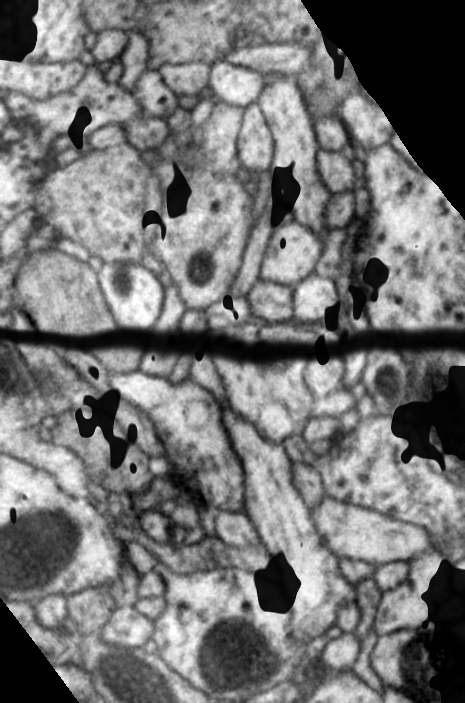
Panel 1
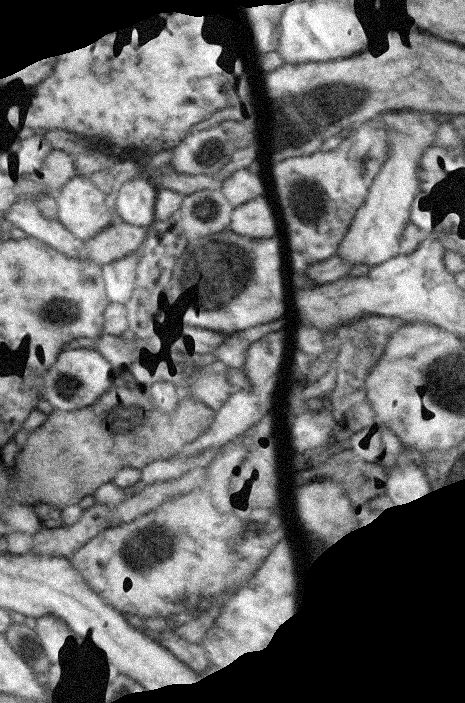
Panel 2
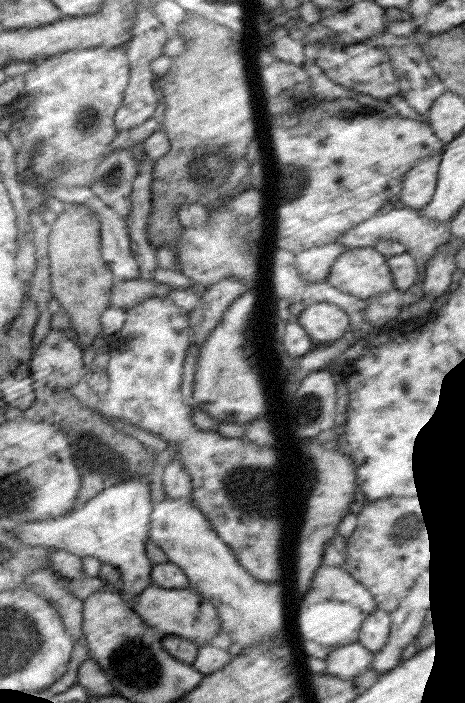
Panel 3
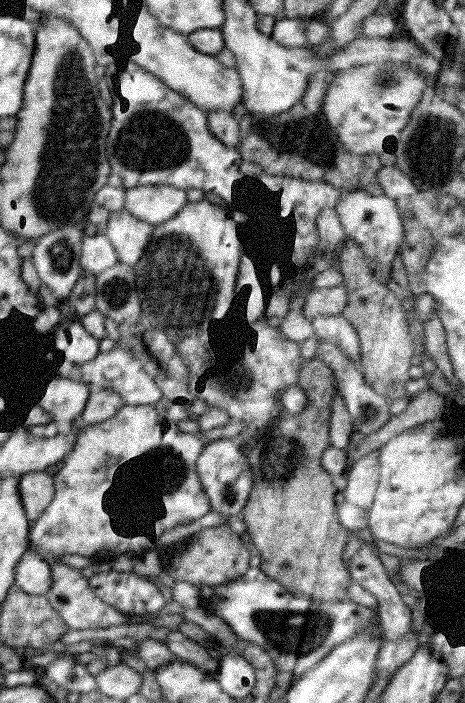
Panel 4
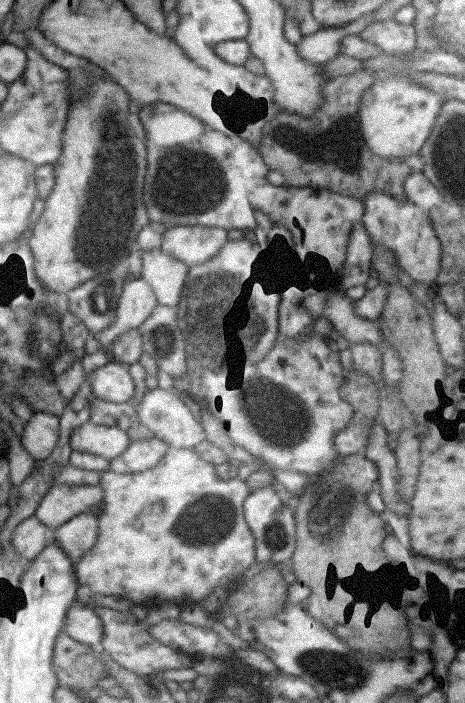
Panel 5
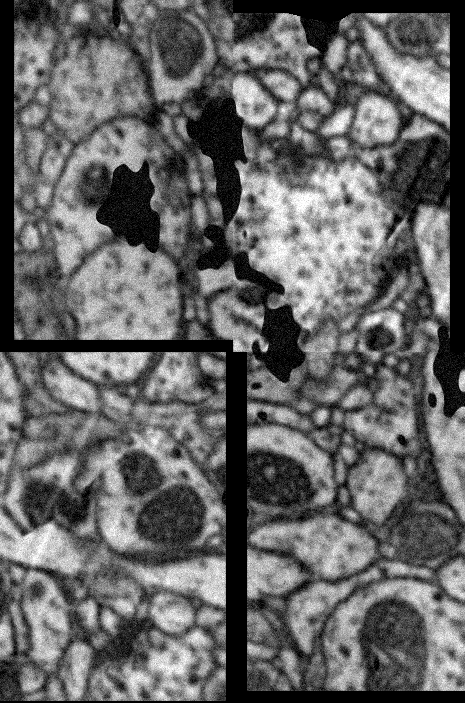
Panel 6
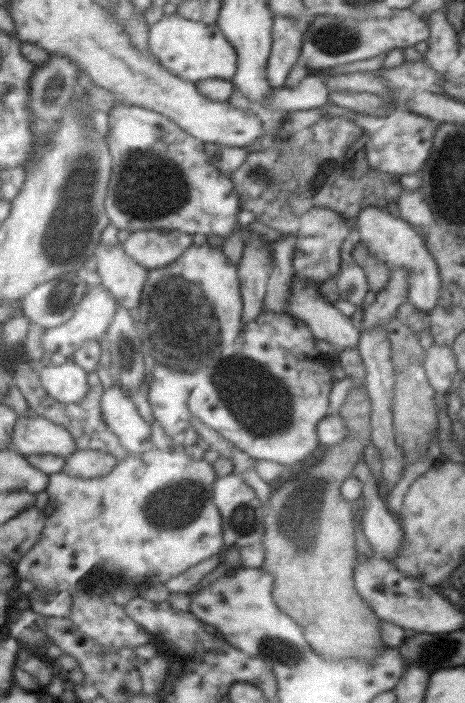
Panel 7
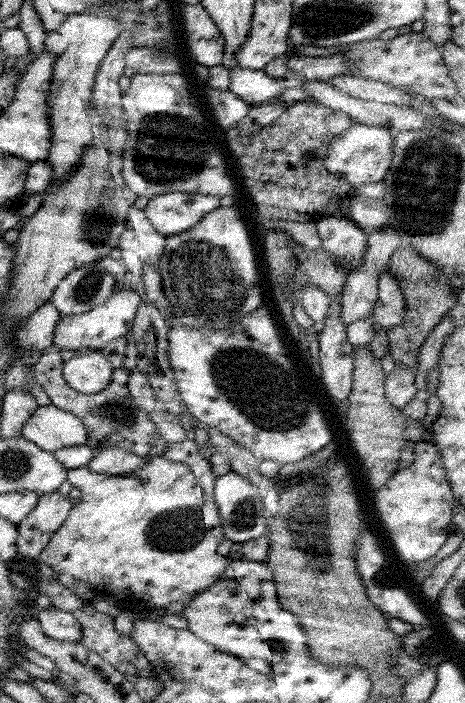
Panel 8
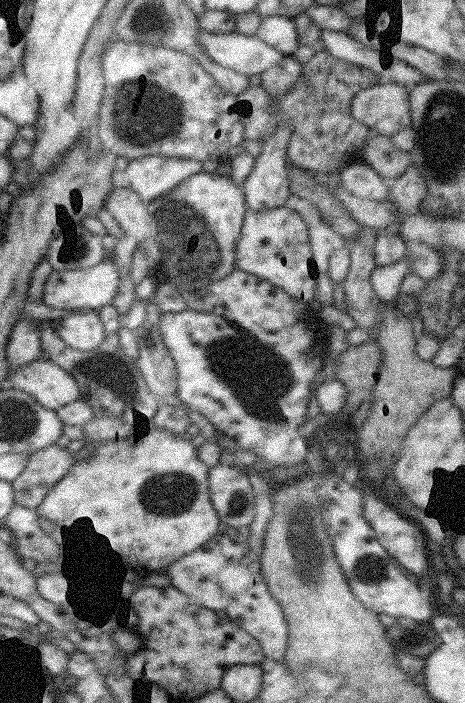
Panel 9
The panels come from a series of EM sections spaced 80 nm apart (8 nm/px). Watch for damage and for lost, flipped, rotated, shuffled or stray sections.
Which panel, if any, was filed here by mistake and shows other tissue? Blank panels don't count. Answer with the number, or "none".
6

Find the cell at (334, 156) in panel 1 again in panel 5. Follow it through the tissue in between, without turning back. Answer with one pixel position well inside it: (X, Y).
(40, 433)

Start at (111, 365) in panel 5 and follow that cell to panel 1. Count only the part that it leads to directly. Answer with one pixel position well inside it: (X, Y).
(314, 297)

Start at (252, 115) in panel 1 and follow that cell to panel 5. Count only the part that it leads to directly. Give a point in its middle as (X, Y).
(75, 538)

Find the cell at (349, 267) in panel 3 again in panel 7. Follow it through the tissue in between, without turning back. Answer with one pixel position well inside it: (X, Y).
(33, 436)

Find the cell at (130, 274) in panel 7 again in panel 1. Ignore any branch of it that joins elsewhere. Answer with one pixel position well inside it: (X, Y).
(325, 371)

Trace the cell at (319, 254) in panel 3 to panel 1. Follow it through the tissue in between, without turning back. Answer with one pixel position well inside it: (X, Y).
(272, 300)

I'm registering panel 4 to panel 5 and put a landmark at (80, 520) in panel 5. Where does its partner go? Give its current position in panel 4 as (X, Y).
(33, 475)

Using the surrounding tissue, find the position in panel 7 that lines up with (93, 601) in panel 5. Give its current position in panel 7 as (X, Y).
(37, 601)

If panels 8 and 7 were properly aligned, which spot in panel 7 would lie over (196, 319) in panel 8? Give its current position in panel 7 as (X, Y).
(171, 352)

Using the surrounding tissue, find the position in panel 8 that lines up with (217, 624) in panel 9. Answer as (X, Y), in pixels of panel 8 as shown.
(226, 662)

